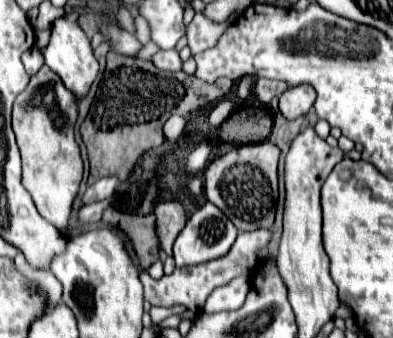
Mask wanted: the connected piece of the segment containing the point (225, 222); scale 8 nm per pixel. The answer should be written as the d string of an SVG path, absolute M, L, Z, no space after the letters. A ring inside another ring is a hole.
M205 203L191 215L191 219L185 223L183 231L177 235L175 245L173 245L175 263L177 263L177 267L183 267L183 265L199 265L199 263L211 261L211 259L219 259L221 255L225 255L231 249L235 237L237 237L235 225L215 205Z

